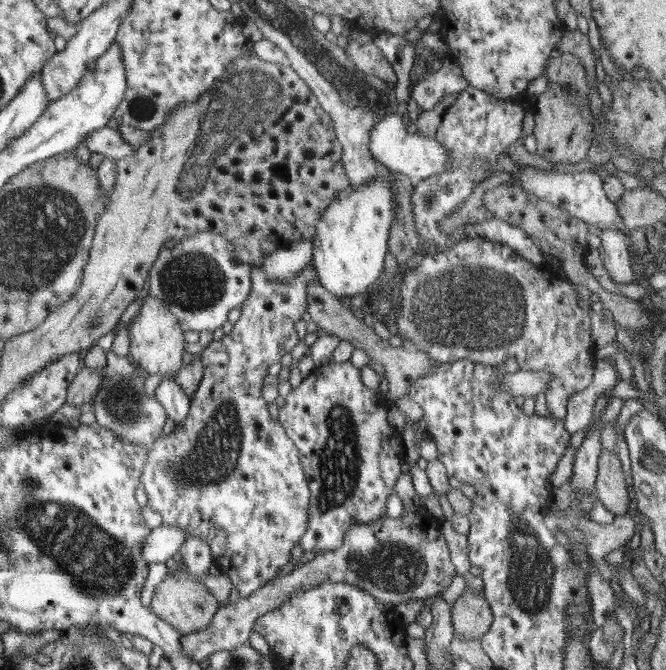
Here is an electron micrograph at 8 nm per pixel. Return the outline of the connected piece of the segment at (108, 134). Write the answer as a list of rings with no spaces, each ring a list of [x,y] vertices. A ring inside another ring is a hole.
[[[107,125],[86,135],[82,145],[85,145],[91,152],[98,152],[98,154],[114,160],[130,156],[137,148],[128,144],[126,140],[122,140],[120,132]]]

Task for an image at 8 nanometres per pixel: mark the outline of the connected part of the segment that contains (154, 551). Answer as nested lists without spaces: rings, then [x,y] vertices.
[[[161,525],[146,535],[146,539],[142,541],[142,556],[147,563],[165,563],[168,558],[180,552],[180,545],[186,541],[186,537],[186,530]]]

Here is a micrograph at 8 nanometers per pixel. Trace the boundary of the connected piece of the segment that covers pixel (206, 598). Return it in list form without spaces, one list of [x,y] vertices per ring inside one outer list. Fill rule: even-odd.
[[[167,575],[165,580],[155,587],[155,596],[150,607],[161,617],[161,620],[170,623],[183,635],[187,635],[208,627],[220,606],[220,602],[204,584],[193,580],[192,577],[173,578]]]

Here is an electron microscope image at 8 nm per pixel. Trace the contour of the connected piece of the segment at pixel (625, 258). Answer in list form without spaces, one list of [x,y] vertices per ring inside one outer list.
[[[599,228],[601,231],[602,258],[610,278],[616,284],[631,284],[635,274],[632,273],[632,262],[628,251],[628,242],[623,236],[624,232],[612,228]]]

